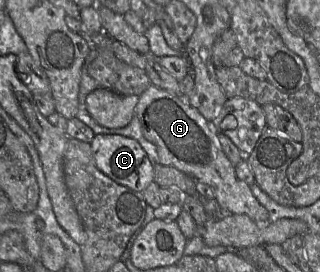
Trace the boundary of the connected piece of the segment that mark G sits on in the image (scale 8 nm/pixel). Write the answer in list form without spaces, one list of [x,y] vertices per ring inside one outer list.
[[[150,85],[139,96],[135,115],[142,125],[144,137],[156,147],[158,163],[174,167],[198,182],[211,186],[214,198],[227,213],[247,215],[257,223],[269,220],[267,210],[253,195],[250,186],[237,177],[235,165],[222,150],[217,130],[189,104],[186,97]]]

